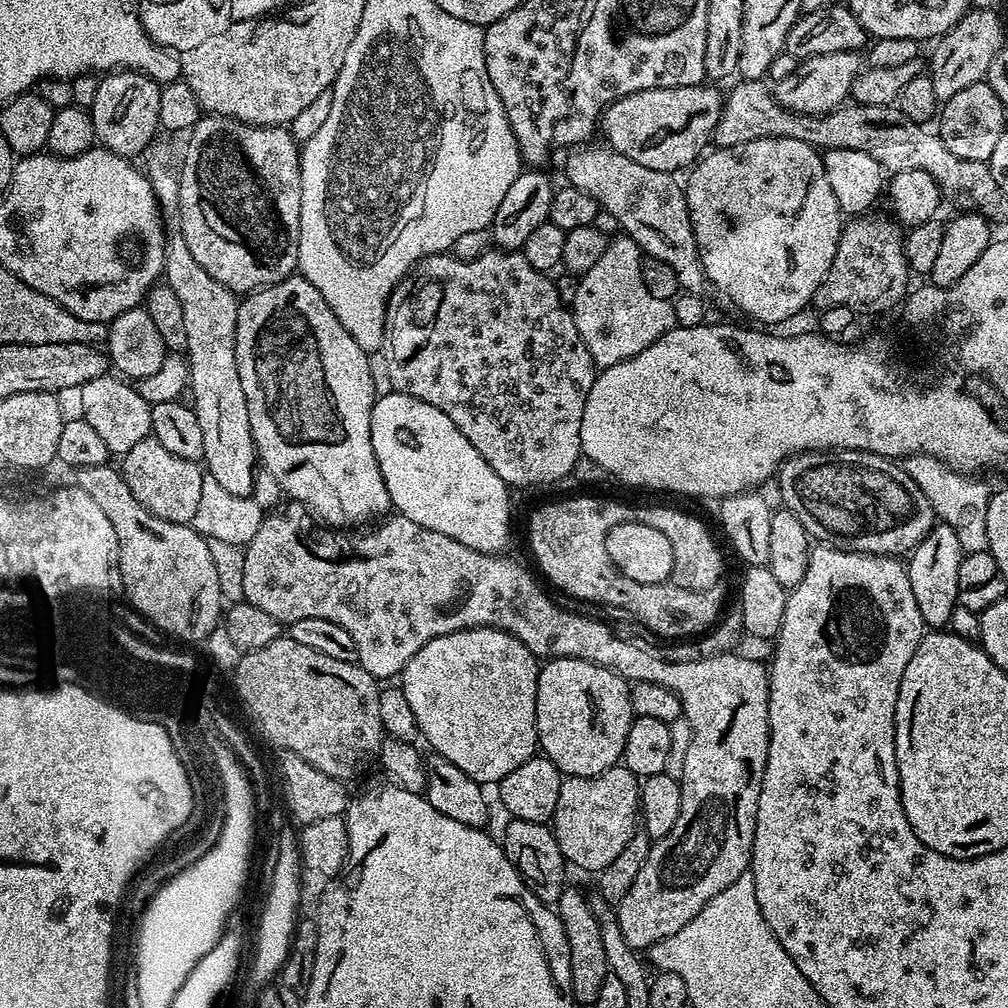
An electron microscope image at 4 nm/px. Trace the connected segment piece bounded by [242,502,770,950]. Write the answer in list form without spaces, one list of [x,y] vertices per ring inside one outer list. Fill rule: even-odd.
[[[288,502],[288,505],[281,512],[270,513],[269,511],[263,517],[254,538],[251,538],[244,548],[245,566],[243,567],[242,583],[244,600],[260,607],[284,626],[293,624],[294,621],[302,618],[326,618],[330,622],[338,622],[338,626],[342,626],[342,630],[346,630],[346,634],[350,634],[350,638],[354,638],[356,660],[360,667],[366,670],[366,674],[375,676],[380,682],[391,681],[388,680],[391,676],[399,677],[410,662],[410,658],[414,658],[414,654],[418,654],[418,650],[422,650],[422,646],[426,646],[426,642],[430,642],[434,638],[442,638],[446,634],[454,634],[467,628],[497,628],[506,634],[517,636],[522,642],[522,646],[526,646],[526,650],[530,650],[537,658],[543,658],[545,661],[557,660],[558,658],[582,658],[586,662],[594,662],[598,666],[610,669],[611,672],[616,672],[623,680],[654,682],[658,686],[666,686],[666,690],[670,690],[680,700],[682,719],[690,722],[690,730],[692,731],[690,746],[686,746],[686,758],[682,762],[682,774],[678,778],[682,790],[682,810],[678,814],[678,822],[674,822],[674,830],[670,830],[670,834],[666,834],[662,839],[653,843],[642,870],[638,870],[638,878],[634,878],[634,886],[630,886],[626,898],[622,898],[622,902],[615,905],[618,926],[622,926],[622,934],[626,938],[626,942],[630,942],[632,948],[637,950],[651,949],[658,942],[670,938],[670,934],[678,934],[678,930],[682,930],[682,926],[686,926],[686,922],[690,922],[690,918],[694,918],[698,914],[698,910],[702,910],[704,904],[710,902],[710,898],[714,898],[714,894],[722,894],[722,890],[726,890],[726,886],[730,886],[739,876],[743,876],[749,871],[752,863],[754,826],[758,814],[758,794],[762,790],[762,778],[766,770],[768,743],[770,742],[768,668],[761,661],[742,658],[738,654],[702,658],[701,660],[691,658],[680,658],[680,661],[667,660],[662,653],[655,652],[652,648],[643,648],[642,645],[635,644],[634,641],[627,640],[624,636],[616,636],[615,630],[610,625],[603,624],[602,621],[595,620],[592,616],[583,616],[580,612],[559,608],[544,593],[545,585],[539,579],[536,581],[518,561],[507,560],[507,555],[470,550],[470,546],[462,546],[462,542],[458,542],[454,538],[446,538],[446,534],[438,534],[438,530],[418,526],[418,522],[410,522],[410,518],[399,514],[389,515],[372,527],[367,530],[337,530],[317,522],[304,505],[295,502]]]

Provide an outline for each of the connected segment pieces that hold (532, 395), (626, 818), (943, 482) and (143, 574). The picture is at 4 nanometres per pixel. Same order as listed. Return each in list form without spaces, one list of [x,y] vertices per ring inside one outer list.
[[[491,251],[484,252],[473,260],[459,260],[452,256],[453,254],[428,256],[419,260],[396,283],[384,315],[384,368],[388,371],[388,380],[395,391],[418,398],[422,402],[430,402],[430,406],[438,406],[438,410],[442,410],[442,414],[446,414],[446,418],[450,418],[450,422],[454,422],[454,426],[462,430],[464,441],[469,448],[475,450],[476,455],[486,458],[490,470],[494,470],[494,474],[498,474],[498,478],[502,478],[505,485],[515,489],[514,487],[536,488],[539,484],[556,484],[559,480],[569,479],[574,466],[582,458],[582,410],[586,406],[586,398],[590,394],[590,386],[596,380],[598,369],[590,358],[590,350],[586,350],[586,342],[582,342],[578,334],[578,326],[570,308],[564,305],[558,296],[555,279],[549,273],[534,270],[534,266],[526,262],[523,251]]]
[[[623,766],[607,768],[597,776],[564,776],[561,779],[558,806],[552,815],[550,827],[556,833],[560,853],[571,867],[573,864],[576,868],[585,868],[592,874],[598,874],[603,868],[610,866],[610,862],[614,862],[614,858],[618,858],[622,850],[626,850],[626,842],[630,842],[630,838],[638,830],[640,785],[641,781],[629,768]]]
[[[909,456],[903,461],[902,467],[910,474],[910,478],[914,478],[914,482],[918,482],[922,494],[926,494],[937,517],[946,526],[950,526],[950,530],[954,530],[965,554],[988,551],[986,509],[991,493],[984,492],[983,479],[956,472],[950,466],[946,466],[943,460],[933,456]]]
[[[107,463],[102,466],[90,466],[88,464],[85,468],[77,468],[74,472],[74,476],[76,476],[74,484],[75,487],[86,490],[86,494],[90,494],[90,498],[94,498],[94,502],[98,502],[98,506],[102,506],[102,510],[106,510],[106,518],[110,518],[110,524],[114,527],[114,533],[116,533],[117,536],[116,570],[118,573],[118,582],[120,580],[131,606],[158,629],[182,640],[188,640],[190,642],[196,640],[200,640],[200,642],[205,641],[210,633],[212,633],[213,629],[219,625],[224,606],[224,599],[221,594],[220,585],[218,585],[217,571],[212,561],[205,537],[198,533],[191,525],[166,522],[165,519],[160,519],[156,515],[150,514],[150,512],[138,502],[133,491],[126,485],[123,473],[117,467],[116,469],[112,467],[113,465],[111,463]]]

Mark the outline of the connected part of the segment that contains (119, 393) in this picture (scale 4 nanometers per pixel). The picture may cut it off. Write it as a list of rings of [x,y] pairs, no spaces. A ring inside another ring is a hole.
[[[105,374],[78,389],[79,415],[106,441],[109,453],[123,454],[142,442],[152,431],[152,405],[142,398],[136,386],[116,374]]]

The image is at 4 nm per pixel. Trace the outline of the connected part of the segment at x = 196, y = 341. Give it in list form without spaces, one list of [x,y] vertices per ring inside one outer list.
[[[172,234],[167,237],[166,258],[164,259],[164,275],[163,279],[178,294],[178,299],[182,302],[182,319],[186,321],[186,359],[188,361],[188,383],[190,385],[190,407],[196,411],[196,417],[200,429],[202,430],[202,450],[204,458],[202,461],[206,472],[214,476],[215,481],[222,486],[229,494],[238,496],[251,497],[253,495],[252,483],[256,480],[256,468],[258,472],[258,457],[256,455],[256,443],[250,434],[250,410],[246,410],[246,394],[242,394],[242,378],[238,378],[238,358],[236,357],[236,319],[238,318],[238,296],[237,293],[230,291],[226,286],[222,286],[222,282],[214,282],[214,278],[210,278],[210,274],[206,274],[206,270],[202,270],[202,266],[198,266],[198,262],[194,262],[194,254],[190,254],[190,250],[186,247],[186,242],[179,234]]]

